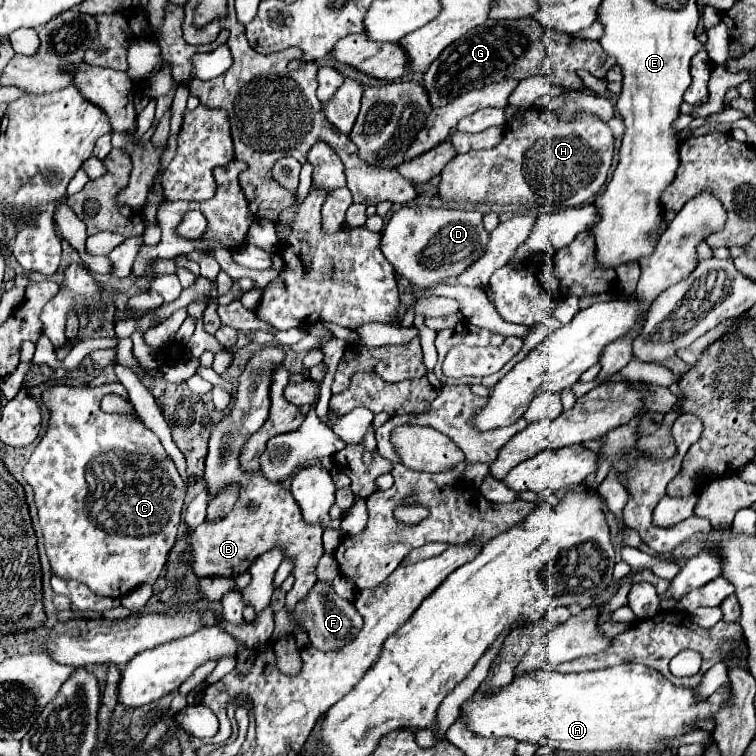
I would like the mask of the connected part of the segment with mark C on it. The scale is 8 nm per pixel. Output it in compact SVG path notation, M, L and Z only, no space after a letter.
M121 382L99 388L49 388L41 398L51 410L49 430L25 464L23 478L33 488L45 552L55 576L79 580L99 596L121 598L141 584L155 584L159 578L167 564L167 556L177 542L187 490L159 438L145 428L135 414L107 414L99 408L101 398L107 394L117 394L125 400L129 398Z

